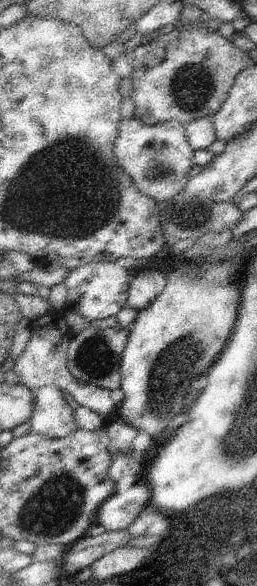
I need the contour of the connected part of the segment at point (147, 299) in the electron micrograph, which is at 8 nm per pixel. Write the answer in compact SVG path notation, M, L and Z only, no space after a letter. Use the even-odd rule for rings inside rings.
M145 270L139 272L130 289L128 307L139 312L147 310L149 306L163 296L168 288L169 274L160 270Z

